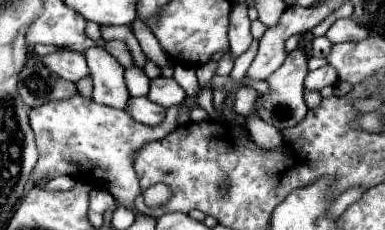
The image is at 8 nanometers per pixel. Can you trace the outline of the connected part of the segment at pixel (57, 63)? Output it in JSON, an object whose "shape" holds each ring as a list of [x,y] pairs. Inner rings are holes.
{"shape":[[[55,52],[49,56],[43,56],[41,62],[57,76],[79,82],[81,78],[89,78],[89,66],[85,64],[85,56],[79,52]]]}

